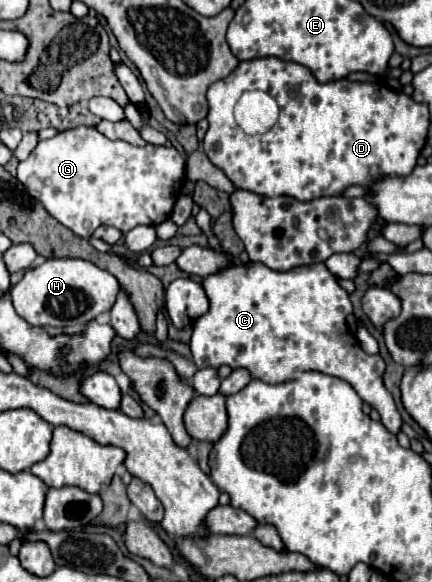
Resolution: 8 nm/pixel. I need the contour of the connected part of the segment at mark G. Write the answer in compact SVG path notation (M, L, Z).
M78 126L74 130L60 132L50 140L40 140L36 150L18 164L18 182L60 224L82 238L90 238L98 226L114 226L126 234L140 224L158 226L168 220L184 184L184 166L186 156L182 156L174 146L146 144L144 148L138 148L122 140L112 142L96 128Z

